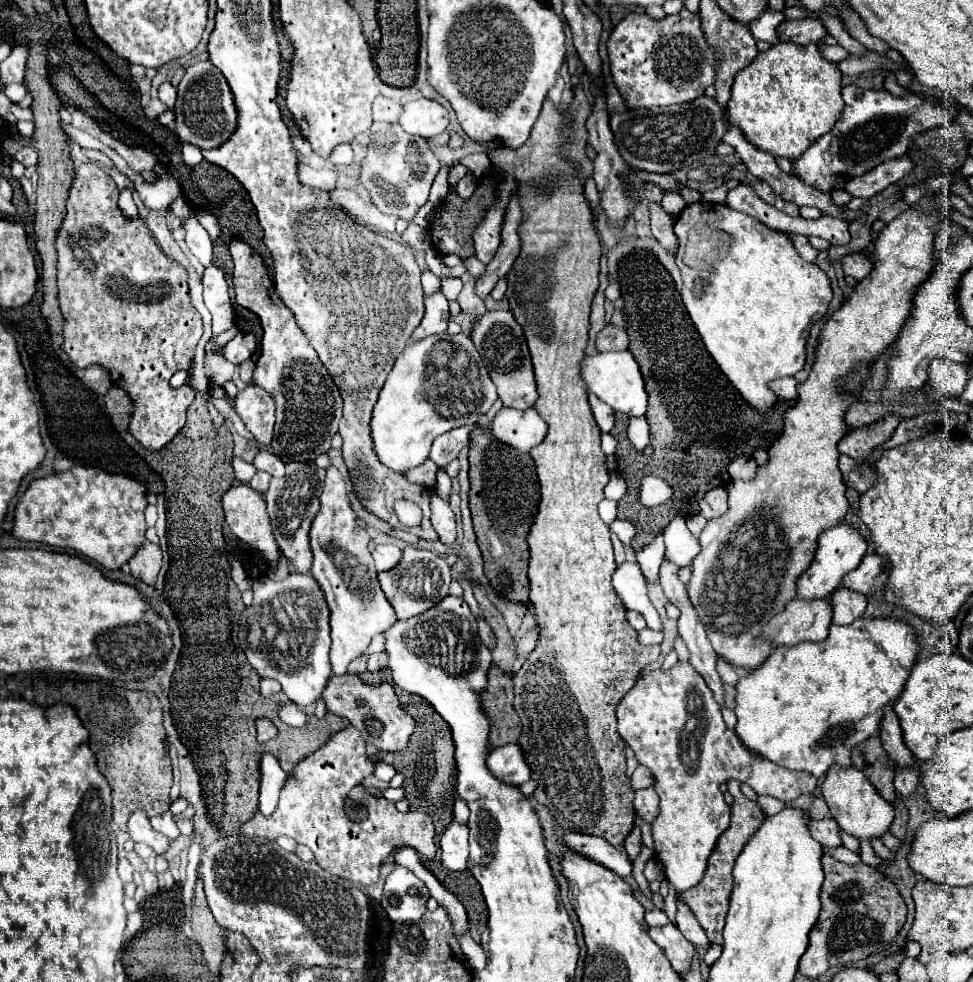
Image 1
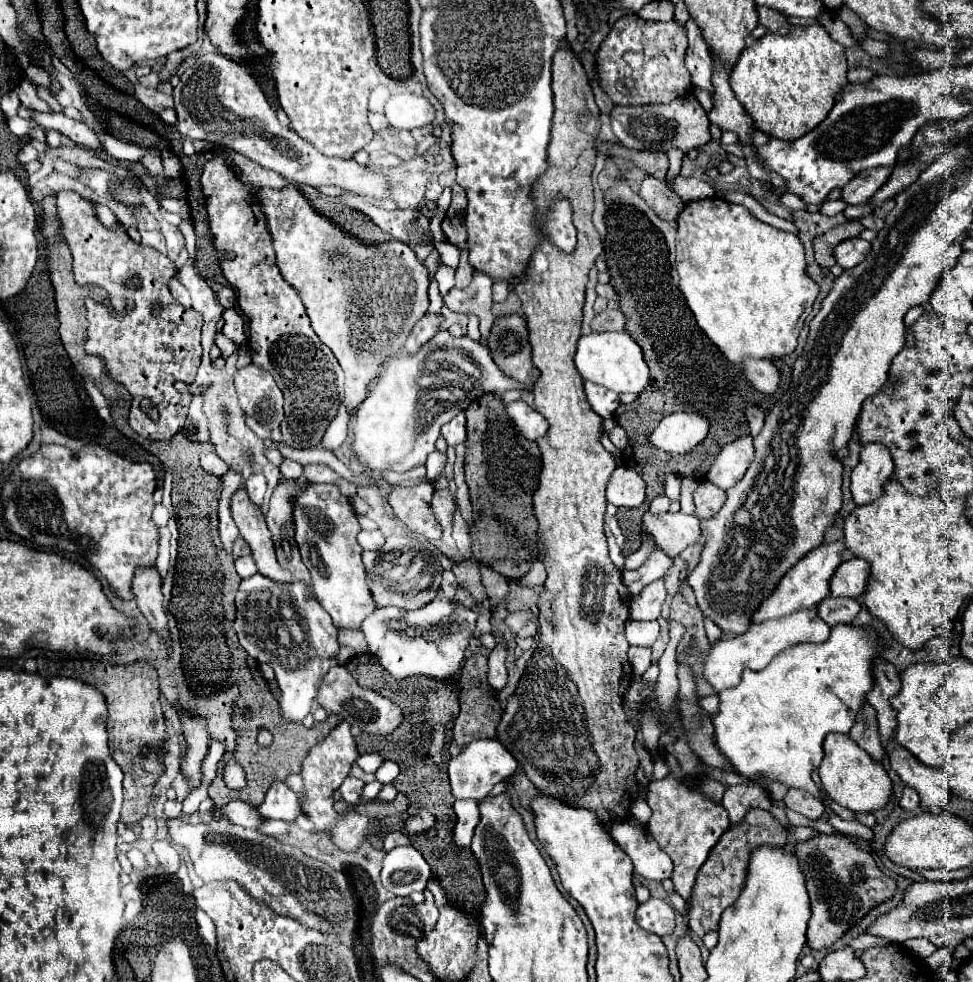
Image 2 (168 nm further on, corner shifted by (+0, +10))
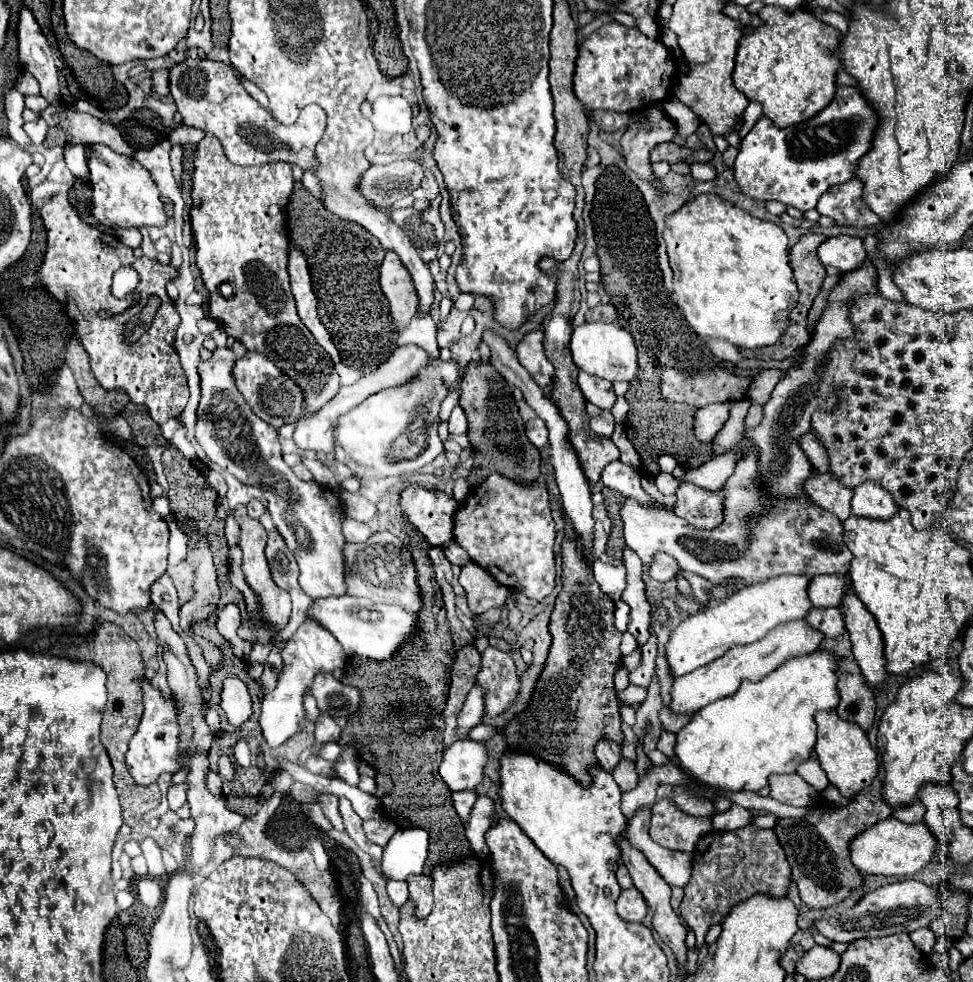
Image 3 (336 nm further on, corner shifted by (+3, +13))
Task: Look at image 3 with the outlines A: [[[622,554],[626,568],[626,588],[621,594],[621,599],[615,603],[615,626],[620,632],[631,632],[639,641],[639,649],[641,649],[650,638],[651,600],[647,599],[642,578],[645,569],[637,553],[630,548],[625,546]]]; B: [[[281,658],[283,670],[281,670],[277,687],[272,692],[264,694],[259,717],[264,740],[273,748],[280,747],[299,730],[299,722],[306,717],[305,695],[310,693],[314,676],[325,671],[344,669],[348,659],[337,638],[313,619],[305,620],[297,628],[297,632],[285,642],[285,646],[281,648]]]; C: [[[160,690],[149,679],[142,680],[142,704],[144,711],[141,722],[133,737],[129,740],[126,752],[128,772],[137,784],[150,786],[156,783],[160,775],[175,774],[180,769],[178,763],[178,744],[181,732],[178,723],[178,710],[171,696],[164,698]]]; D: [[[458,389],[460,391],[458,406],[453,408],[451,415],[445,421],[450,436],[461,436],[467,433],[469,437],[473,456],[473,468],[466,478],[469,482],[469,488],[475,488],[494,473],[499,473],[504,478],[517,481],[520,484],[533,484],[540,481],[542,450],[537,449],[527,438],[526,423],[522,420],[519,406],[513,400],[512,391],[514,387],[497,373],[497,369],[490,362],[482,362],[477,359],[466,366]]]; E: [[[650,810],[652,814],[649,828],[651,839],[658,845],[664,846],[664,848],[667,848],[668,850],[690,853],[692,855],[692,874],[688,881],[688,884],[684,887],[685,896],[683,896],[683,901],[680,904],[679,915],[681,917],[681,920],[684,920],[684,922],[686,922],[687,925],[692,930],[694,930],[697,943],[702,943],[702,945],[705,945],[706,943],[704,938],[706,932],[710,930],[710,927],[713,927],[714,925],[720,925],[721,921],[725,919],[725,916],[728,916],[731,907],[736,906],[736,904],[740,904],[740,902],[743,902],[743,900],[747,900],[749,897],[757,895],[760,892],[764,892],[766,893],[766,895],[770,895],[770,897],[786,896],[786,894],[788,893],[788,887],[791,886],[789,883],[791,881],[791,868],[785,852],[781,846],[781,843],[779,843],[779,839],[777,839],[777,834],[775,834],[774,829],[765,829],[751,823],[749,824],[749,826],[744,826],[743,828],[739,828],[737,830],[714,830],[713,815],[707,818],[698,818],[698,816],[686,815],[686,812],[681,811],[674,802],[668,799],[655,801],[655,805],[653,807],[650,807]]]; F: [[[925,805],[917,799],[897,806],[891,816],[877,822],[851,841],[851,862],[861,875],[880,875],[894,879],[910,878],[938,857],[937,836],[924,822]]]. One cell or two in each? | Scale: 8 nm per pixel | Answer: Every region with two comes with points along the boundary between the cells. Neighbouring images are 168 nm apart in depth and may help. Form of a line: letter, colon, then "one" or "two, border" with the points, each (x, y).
A: two, border (619, 599), (624, 601), (629, 608), (626, 630)
B: one
C: one
D: two, border (458, 404), (467, 420), (466, 432)
E: two, border (713, 830), (711, 829), (698, 840), (691, 854)
F: two, border (891, 816), (907, 823), (923, 822)

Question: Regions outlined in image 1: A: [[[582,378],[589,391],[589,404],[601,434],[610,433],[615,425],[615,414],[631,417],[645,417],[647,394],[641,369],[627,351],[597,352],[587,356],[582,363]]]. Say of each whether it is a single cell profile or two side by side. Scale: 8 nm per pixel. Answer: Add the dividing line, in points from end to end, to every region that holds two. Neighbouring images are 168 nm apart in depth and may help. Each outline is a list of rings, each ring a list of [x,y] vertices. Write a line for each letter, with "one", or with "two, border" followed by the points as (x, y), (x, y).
A: two, border (589, 394), (595, 394), (615, 413)

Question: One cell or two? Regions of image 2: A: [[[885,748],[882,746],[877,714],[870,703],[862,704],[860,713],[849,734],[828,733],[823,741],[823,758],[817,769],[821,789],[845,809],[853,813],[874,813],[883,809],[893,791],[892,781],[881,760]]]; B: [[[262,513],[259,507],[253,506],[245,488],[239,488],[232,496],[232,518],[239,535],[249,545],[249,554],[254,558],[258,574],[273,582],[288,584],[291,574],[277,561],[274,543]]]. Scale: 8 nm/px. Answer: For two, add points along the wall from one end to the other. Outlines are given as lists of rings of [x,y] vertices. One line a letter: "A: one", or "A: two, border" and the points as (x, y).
A: two, border (849, 733), (849, 736), (857, 744), (880, 761)
B: one

